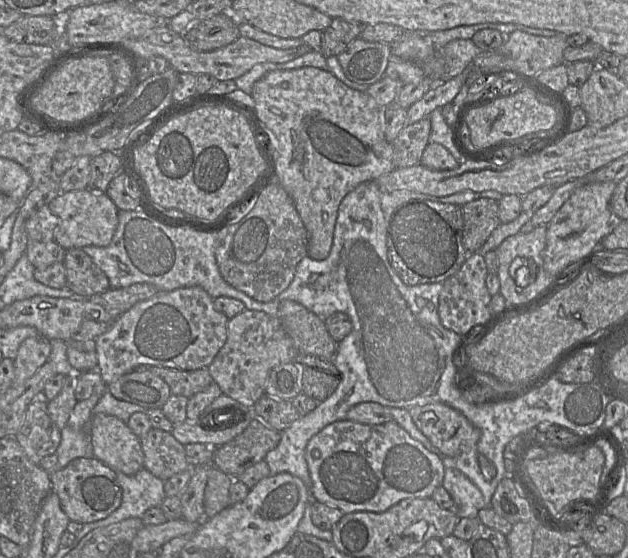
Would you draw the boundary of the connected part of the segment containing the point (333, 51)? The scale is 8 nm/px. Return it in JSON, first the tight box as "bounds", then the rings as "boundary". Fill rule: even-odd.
{"bounds":[321,18,363,58],"boundary":[[[332,18],[331,24],[322,32],[321,53],[325,58],[338,56],[348,44],[360,37],[363,25],[342,18]]]}

